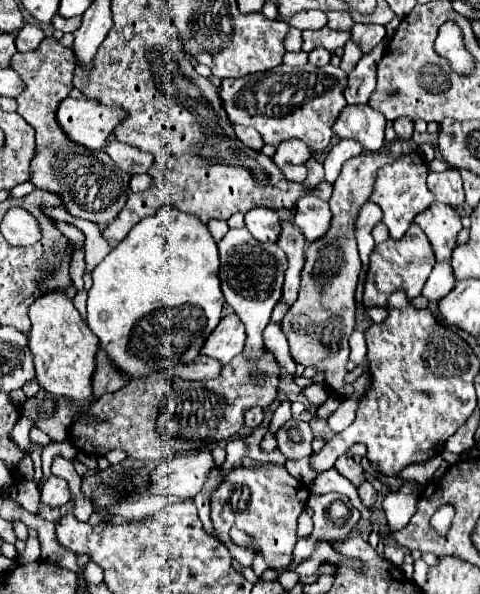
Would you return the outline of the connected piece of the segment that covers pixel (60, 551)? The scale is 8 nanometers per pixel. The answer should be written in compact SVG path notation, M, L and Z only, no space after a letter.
M29 513L29 527L39 533L41 559L45 559L49 563L57 563L57 565L61 565L65 569L71 569L73 573L79 575L77 553L59 543L57 533L55 533L55 525L51 521L43 519L39 513Z

